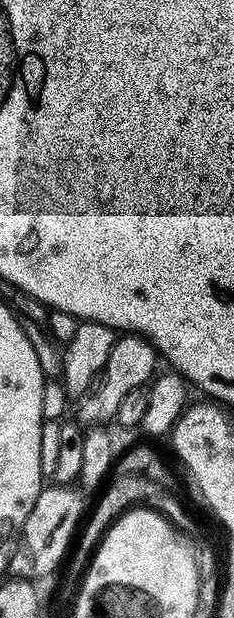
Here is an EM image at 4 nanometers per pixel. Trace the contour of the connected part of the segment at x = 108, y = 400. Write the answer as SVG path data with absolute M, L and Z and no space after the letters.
M136 333L118 336L111 347L111 355L107 355L105 371L99 378L99 384L88 395L80 398L81 406L75 414L76 420L85 427L101 427L112 422L127 394L152 382L159 369L157 361L159 362L157 348L147 338L138 337Z

